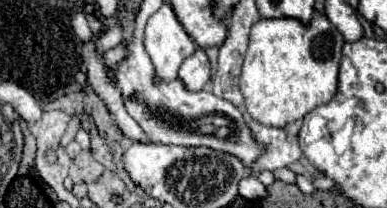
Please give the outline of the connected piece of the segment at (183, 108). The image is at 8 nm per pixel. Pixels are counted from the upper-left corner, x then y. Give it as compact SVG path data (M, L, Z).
M139 32L139 34L135 34L135 42L131 42L131 54L127 58L123 58L123 46L115 46L113 50L109 50L105 54L105 64L107 66L119 66L117 82L119 82L119 88L123 92L125 108L135 118L135 122L143 128L143 132L147 134L147 138L151 142L155 142L155 144L181 144L181 146L207 146L207 148L213 148L213 150L223 150L227 154L233 154L233 156L241 158L241 162L245 166L255 162L265 152L265 148L251 136L251 130L243 120L243 114L231 102L227 102L223 98L217 98L209 90L201 90L201 92L183 90L183 82L179 82L179 80L167 82L163 86L155 86L153 84L155 70L151 66L151 60L147 58L147 52L143 50L141 42L143 42L143 38L141 38L141 32Z

